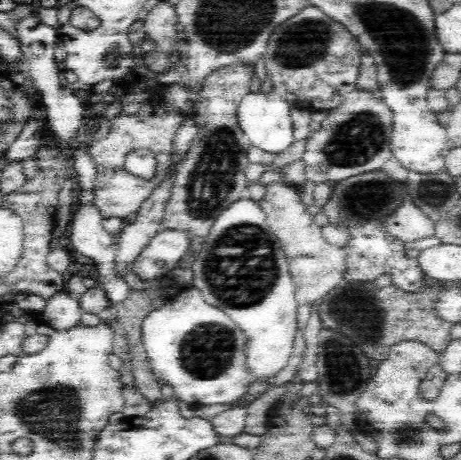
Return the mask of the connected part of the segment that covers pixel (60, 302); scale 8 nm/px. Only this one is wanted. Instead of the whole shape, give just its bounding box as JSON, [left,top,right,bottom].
[41,290,83,332]

